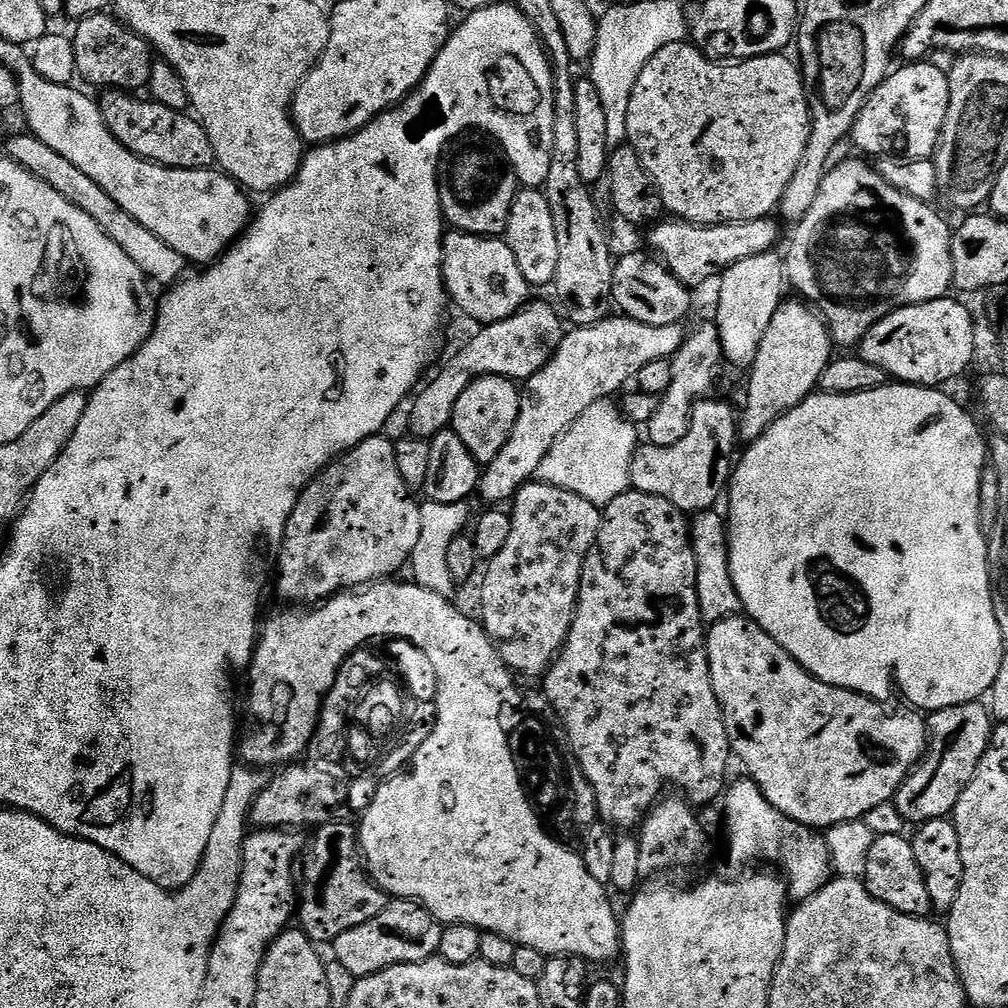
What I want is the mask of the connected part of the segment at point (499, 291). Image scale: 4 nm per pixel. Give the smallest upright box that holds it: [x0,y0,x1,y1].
[444,230,530,326]

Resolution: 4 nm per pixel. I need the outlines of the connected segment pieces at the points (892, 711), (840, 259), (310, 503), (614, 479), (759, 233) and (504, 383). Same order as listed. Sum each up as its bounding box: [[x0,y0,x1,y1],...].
[[706,615,928,830],[786,159,953,349],[274,434,422,606],[535,398,638,506],[648,216,781,286],[451,376,520,466]]

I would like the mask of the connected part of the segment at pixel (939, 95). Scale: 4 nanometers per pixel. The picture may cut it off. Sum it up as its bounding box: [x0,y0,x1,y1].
[850,62,950,160]

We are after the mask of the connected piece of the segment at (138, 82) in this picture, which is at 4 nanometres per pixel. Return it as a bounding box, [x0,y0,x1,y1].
[71,11,154,94]

